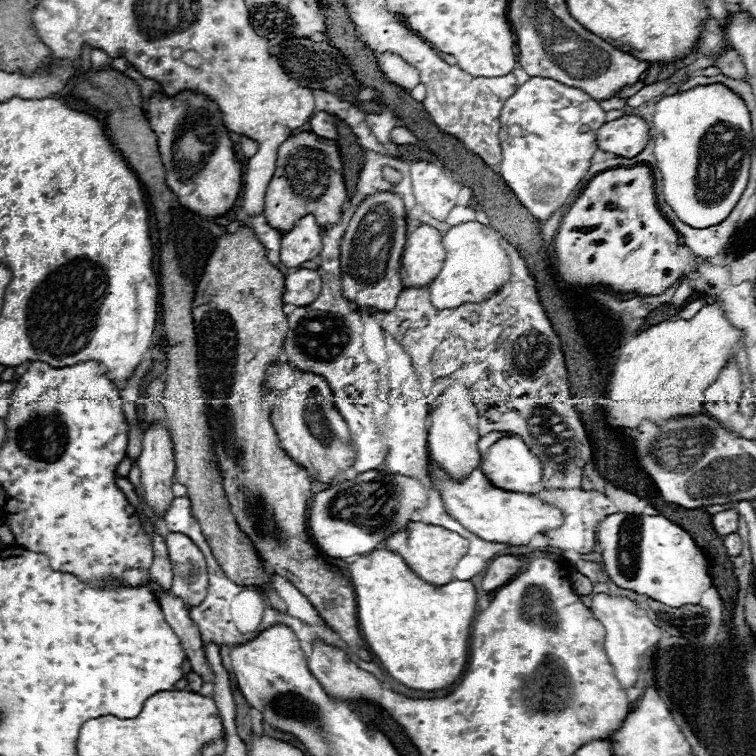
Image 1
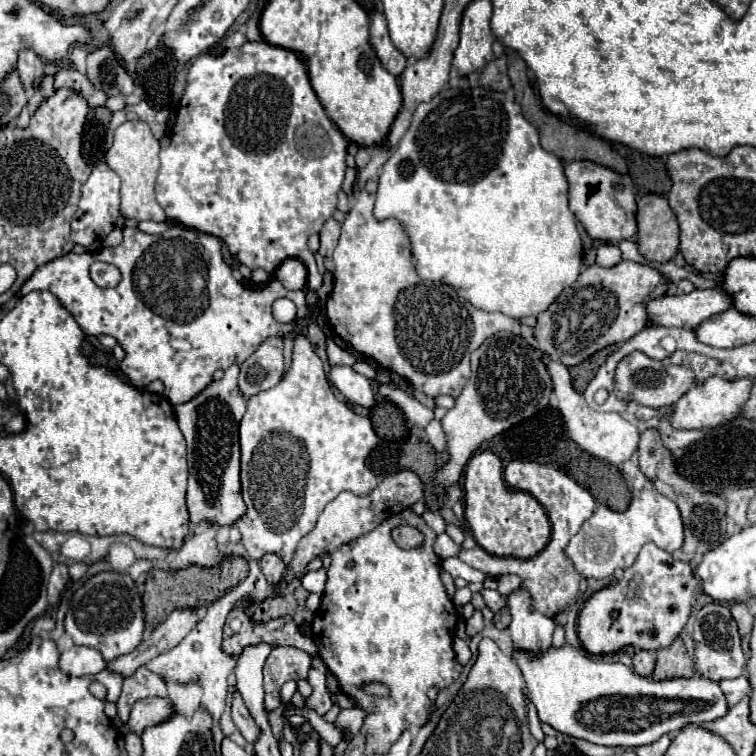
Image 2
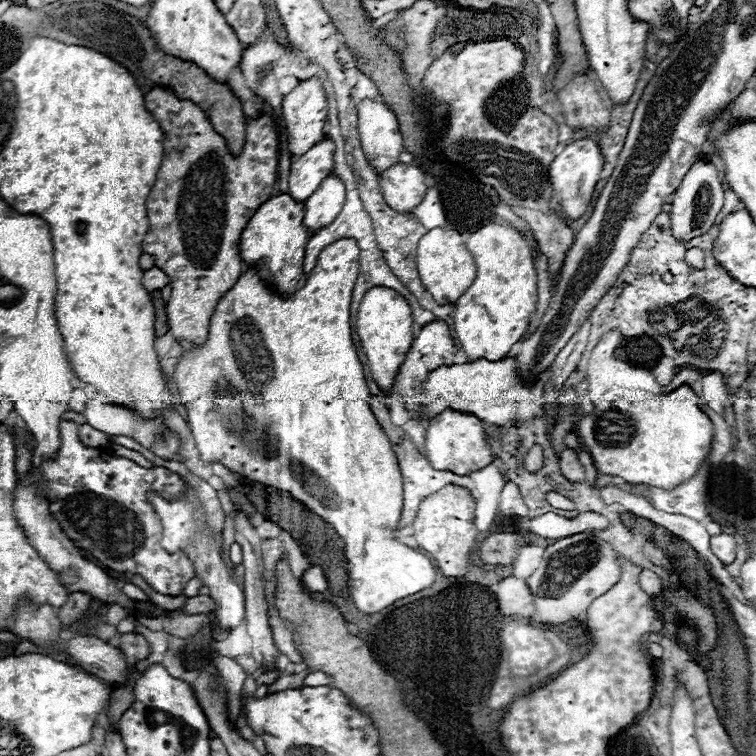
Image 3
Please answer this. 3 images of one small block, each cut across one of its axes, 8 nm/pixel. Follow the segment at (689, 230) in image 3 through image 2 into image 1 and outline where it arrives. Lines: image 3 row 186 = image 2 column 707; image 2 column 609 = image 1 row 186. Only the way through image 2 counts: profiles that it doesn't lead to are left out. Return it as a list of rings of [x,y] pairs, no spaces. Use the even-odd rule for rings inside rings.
[[[724,84],[694,86],[684,92],[662,96],[656,104],[652,116],[652,138],[654,138],[654,156],[656,166],[662,174],[662,192],[666,204],[676,212],[676,216],[692,228],[708,228],[720,224],[740,200],[750,170],[750,156],[754,150],[754,134],[750,110],[744,100],[734,94]]]

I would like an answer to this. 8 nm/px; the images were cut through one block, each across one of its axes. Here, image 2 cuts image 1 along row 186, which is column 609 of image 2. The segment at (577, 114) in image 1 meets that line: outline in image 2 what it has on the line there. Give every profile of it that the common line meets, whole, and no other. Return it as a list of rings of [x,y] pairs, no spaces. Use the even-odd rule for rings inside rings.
[[[640,490],[628,506],[626,512],[612,512],[608,508],[598,508],[580,528],[580,532],[570,540],[566,554],[574,562],[576,570],[584,578],[606,578],[612,576],[616,568],[628,568],[634,564],[640,548],[646,542],[654,542],[666,552],[674,552],[684,542],[684,526],[678,506],[656,490]]]

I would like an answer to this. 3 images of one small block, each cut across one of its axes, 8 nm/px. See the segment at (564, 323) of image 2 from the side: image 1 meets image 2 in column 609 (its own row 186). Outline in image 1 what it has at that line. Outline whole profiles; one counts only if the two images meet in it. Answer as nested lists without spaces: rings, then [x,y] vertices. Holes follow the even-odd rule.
[[[302,132],[298,136],[290,136],[288,140],[284,140],[282,146],[278,148],[276,172],[270,180],[266,196],[264,196],[264,218],[266,218],[266,222],[272,228],[276,228],[278,232],[286,234],[286,232],[290,232],[290,228],[294,228],[294,224],[302,216],[312,214],[318,220],[318,226],[326,230],[326,228],[338,224],[338,220],[344,212],[344,202],[346,202],[346,184],[344,184],[344,176],[342,176],[342,158],[340,158],[338,146],[332,140],[316,136],[314,132]],[[310,190],[320,192],[320,196],[312,198]]]

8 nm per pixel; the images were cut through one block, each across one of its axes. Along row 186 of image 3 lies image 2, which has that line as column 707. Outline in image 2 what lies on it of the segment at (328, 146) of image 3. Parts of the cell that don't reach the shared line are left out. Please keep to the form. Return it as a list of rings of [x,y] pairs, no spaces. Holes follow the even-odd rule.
[[[718,288],[712,290],[694,290],[690,294],[664,294],[652,298],[646,304],[648,318],[660,326],[674,328],[696,328],[706,318],[720,314],[732,306],[728,294]]]

